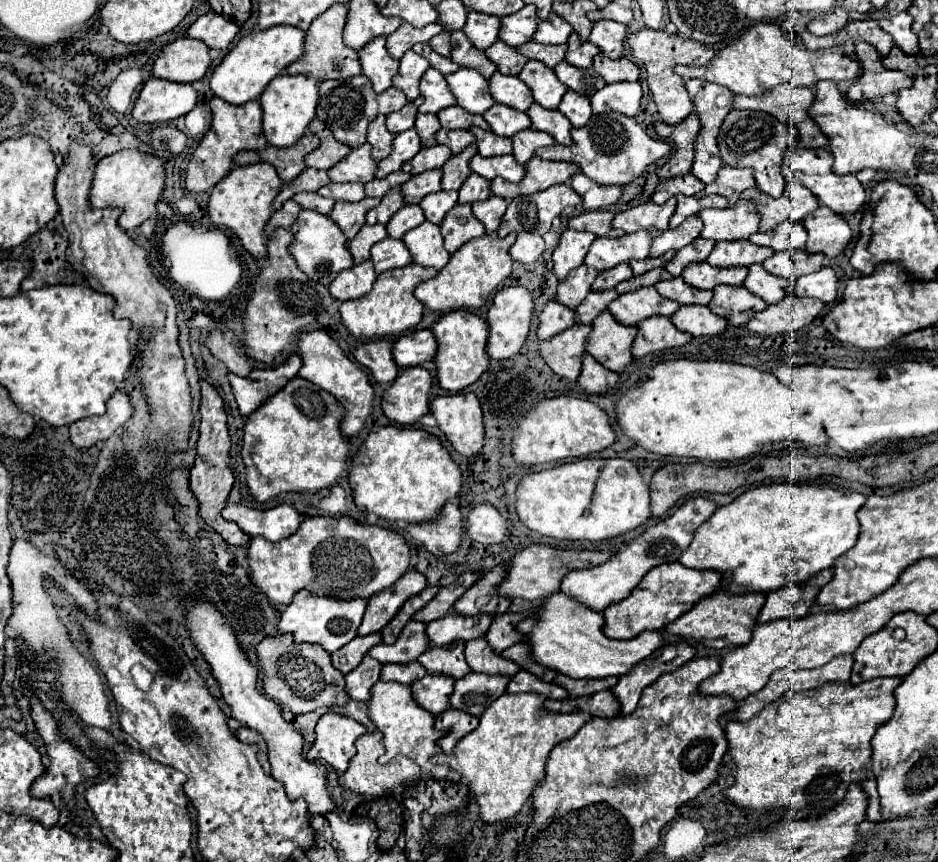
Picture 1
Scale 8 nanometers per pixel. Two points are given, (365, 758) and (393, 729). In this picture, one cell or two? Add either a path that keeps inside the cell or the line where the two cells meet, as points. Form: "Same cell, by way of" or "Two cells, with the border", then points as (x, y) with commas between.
Two cells, with the border (376, 730), (382, 732), (385, 747), (385, 753), (379, 758), (379, 764), (387, 765), (397, 756), (406, 756), (420, 767), (423, 776)

